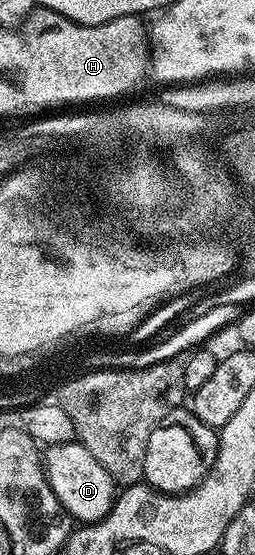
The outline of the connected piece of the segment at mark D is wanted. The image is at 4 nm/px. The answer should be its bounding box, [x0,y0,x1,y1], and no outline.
[44,441,116,525]

